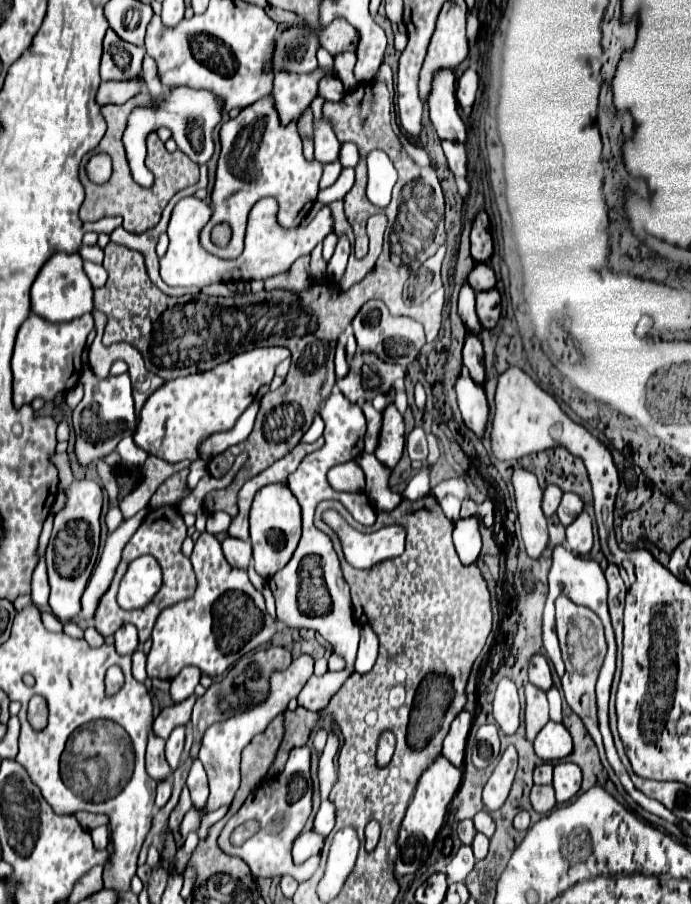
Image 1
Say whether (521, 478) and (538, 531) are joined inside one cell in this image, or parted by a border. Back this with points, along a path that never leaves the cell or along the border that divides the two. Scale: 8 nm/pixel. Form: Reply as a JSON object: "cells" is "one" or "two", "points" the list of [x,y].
{"cells":"one","points":[[535,531]]}

